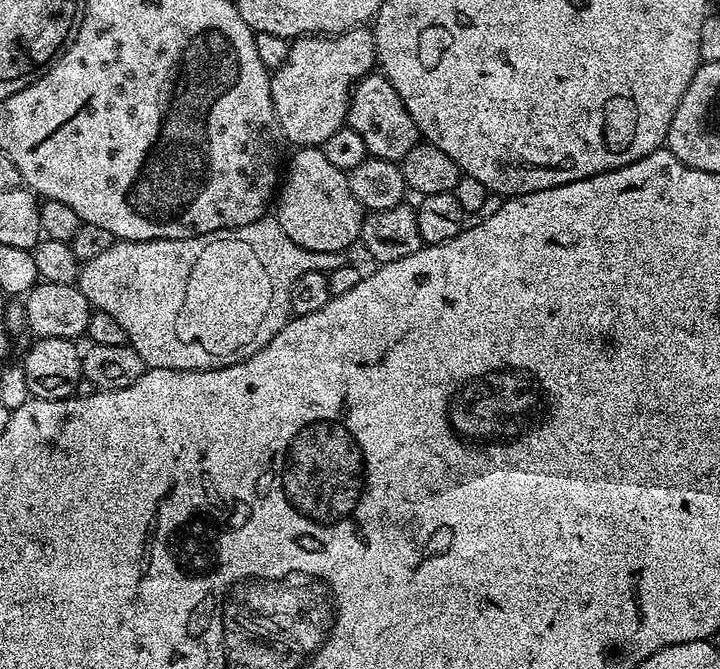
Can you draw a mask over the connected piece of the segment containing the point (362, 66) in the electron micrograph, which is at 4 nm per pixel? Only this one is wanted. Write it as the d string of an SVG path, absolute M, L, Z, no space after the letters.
M367 27L352 28L335 34L313 34L293 39L288 45L288 57L281 68L271 73L272 101L283 139L292 146L322 146L334 130L345 127L348 100L362 77L369 75L377 63L376 37Z

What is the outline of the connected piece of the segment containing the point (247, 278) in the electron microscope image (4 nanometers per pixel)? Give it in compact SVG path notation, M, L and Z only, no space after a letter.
M265 218L250 222L246 226L224 228L221 232L211 232L205 236L195 236L185 240L116 240L110 246L110 250L98 254L98 258L83 261L78 286L95 311L105 312L118 322L125 331L127 343L131 344L134 351L144 359L148 368L205 372L211 368L225 368L227 364L237 364L250 358L258 350L262 350L262 346L266 346L270 338L274 338L274 334L278 334L278 330L282 330L290 319L289 292L292 284L298 282L299 278L308 271L327 274L344 263L346 263L345 253L306 250L292 241L275 218Z

